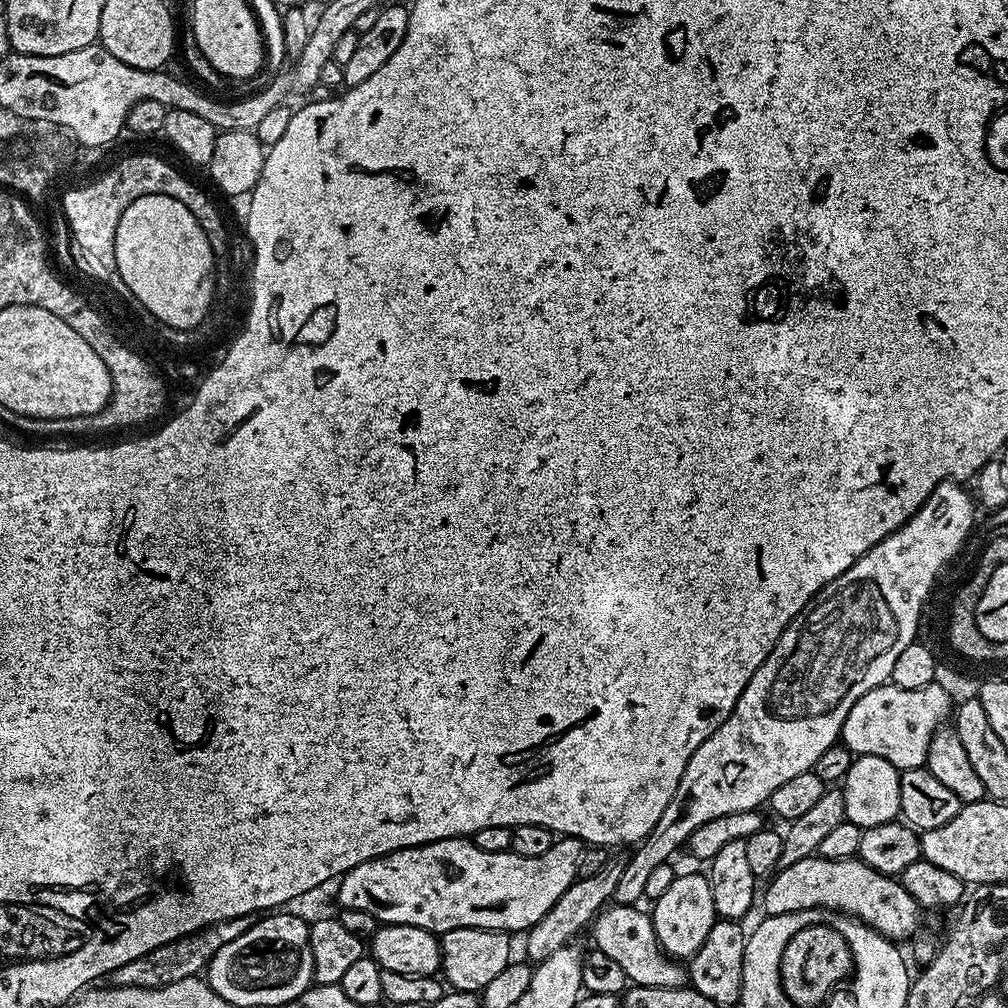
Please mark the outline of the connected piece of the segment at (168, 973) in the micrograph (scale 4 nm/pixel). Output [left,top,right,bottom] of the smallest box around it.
[107,916,253,988]

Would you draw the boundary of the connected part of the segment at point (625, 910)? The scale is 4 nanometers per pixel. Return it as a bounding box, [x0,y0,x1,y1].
[590,903,689,988]

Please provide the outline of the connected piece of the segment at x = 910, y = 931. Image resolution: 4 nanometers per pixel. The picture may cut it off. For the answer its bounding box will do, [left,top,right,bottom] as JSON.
[762,854,921,942]

